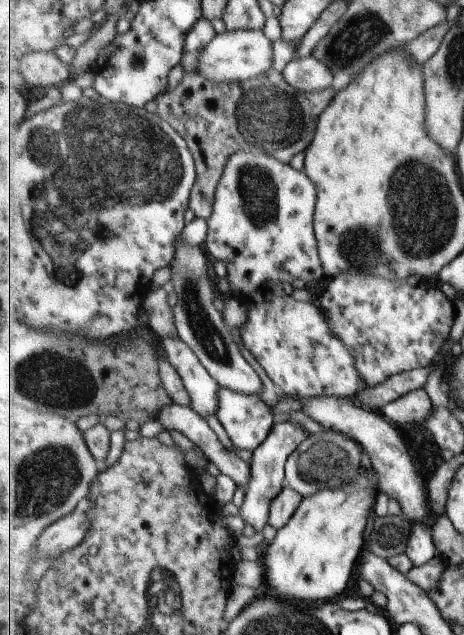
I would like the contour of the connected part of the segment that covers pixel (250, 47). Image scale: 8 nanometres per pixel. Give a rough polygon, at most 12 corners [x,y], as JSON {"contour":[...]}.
{"contour":[[263,30],[217,33],[197,72],[245,82],[273,68]]}

